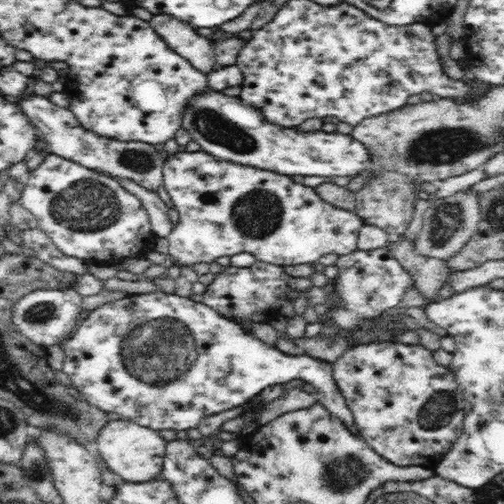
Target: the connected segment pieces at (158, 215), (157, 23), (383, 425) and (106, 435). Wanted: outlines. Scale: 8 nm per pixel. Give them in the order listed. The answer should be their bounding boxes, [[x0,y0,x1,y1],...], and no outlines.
[[111,177,174,238],[149,13,217,74],[332,339,465,469],[96,419,167,483]]

